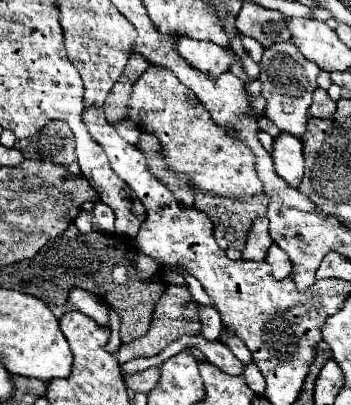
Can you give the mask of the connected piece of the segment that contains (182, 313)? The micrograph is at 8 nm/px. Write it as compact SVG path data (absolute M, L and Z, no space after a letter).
M167 286L163 296L159 298L159 302L155 304L153 322L151 322L147 334L129 342L129 344L121 344L121 348L117 352L117 360L123 364L123 362L127 362L135 356L157 356L167 344L179 340L181 336L201 332L201 322L197 318L197 308L199 308L199 304L193 300L187 286Z

